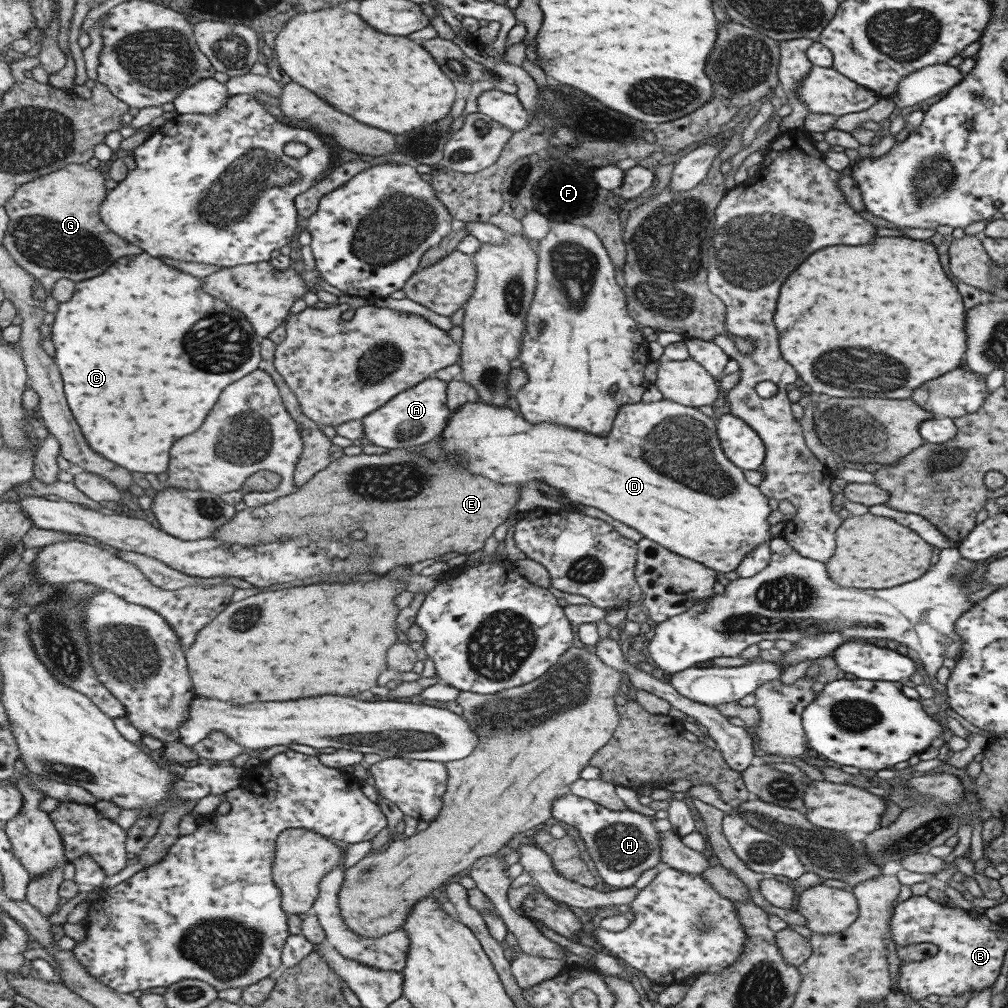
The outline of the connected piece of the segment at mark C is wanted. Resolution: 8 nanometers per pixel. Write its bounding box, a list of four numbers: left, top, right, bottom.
[51,252,262,475]

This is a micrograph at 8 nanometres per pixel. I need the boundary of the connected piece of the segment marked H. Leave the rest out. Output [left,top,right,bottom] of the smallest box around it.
[550,793,660,889]

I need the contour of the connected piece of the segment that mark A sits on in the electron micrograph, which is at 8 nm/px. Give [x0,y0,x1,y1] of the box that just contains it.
[360,376,450,449]

